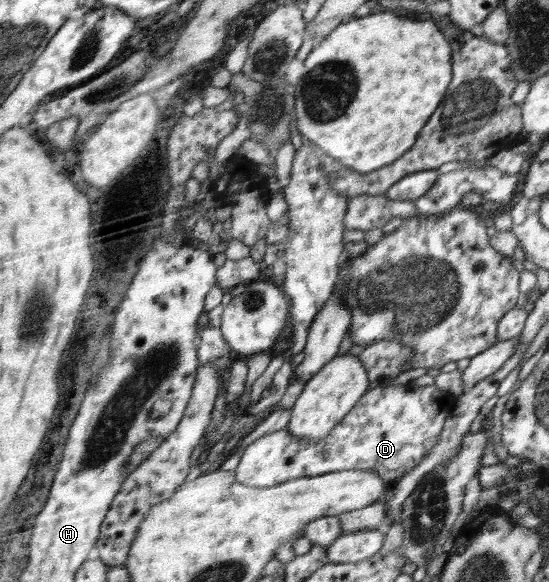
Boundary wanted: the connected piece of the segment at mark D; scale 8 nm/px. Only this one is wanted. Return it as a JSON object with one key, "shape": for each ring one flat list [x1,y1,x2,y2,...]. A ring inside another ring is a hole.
{"shape":[[412,382,377,386,363,394,324,439,316,442,301,439,284,428,251,442,235,469,236,480,251,487,275,487,300,477,360,469,379,473,391,485,418,467,439,443,447,416,457,406,457,399,454,395,446,398,446,391,434,383,421,387]]}

